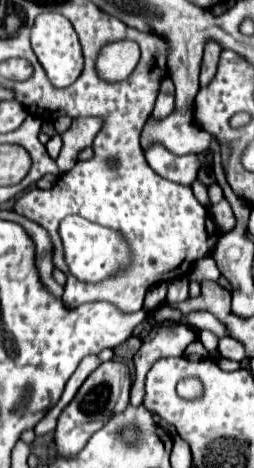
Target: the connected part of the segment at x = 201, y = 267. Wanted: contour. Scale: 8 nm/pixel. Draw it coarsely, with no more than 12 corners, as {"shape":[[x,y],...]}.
{"shape":[[211,256],[191,268],[189,278],[195,282],[217,280],[217,264]]}

